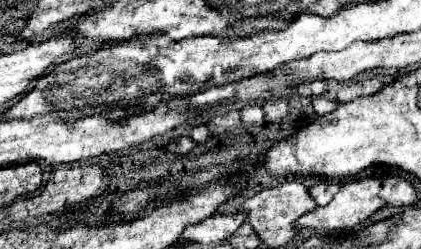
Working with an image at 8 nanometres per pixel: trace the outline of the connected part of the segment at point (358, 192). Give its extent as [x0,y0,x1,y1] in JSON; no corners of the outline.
[296,177,386,231]

